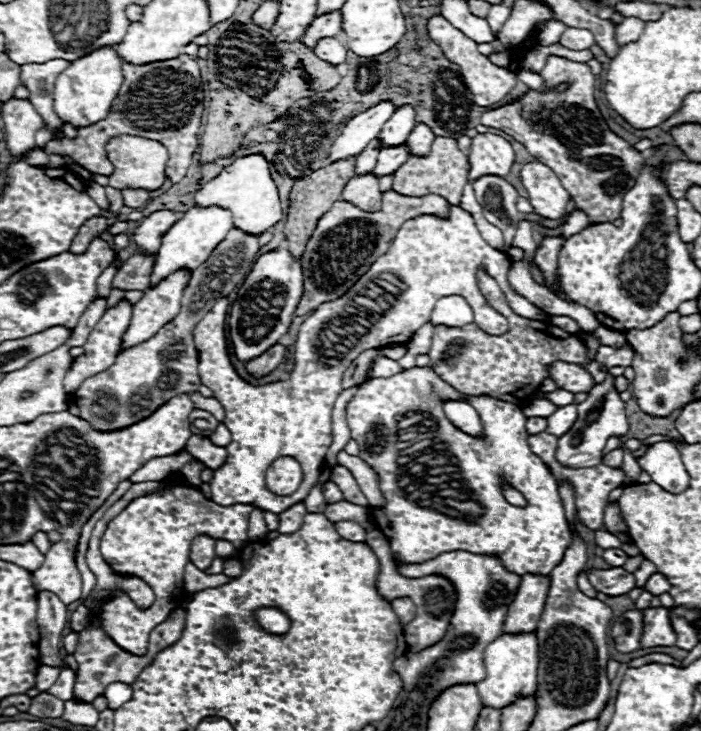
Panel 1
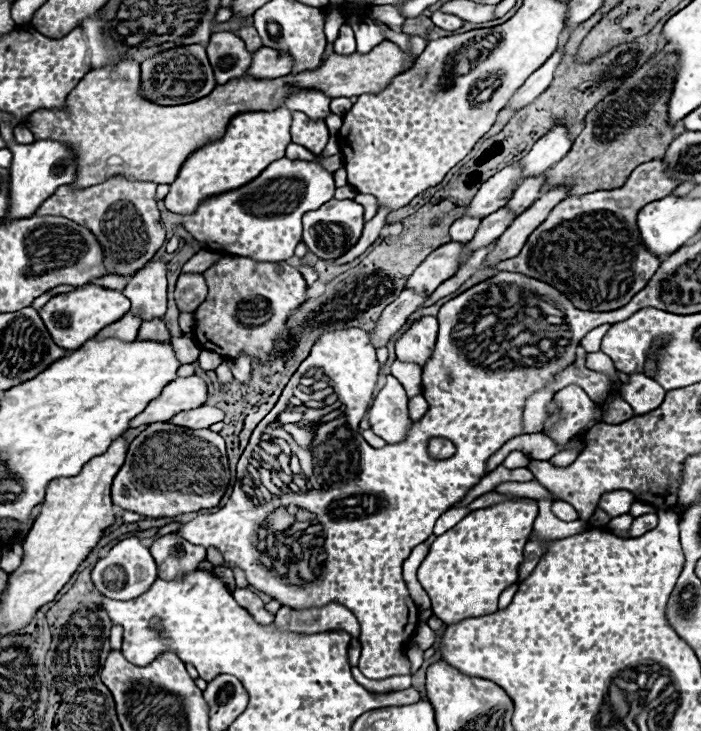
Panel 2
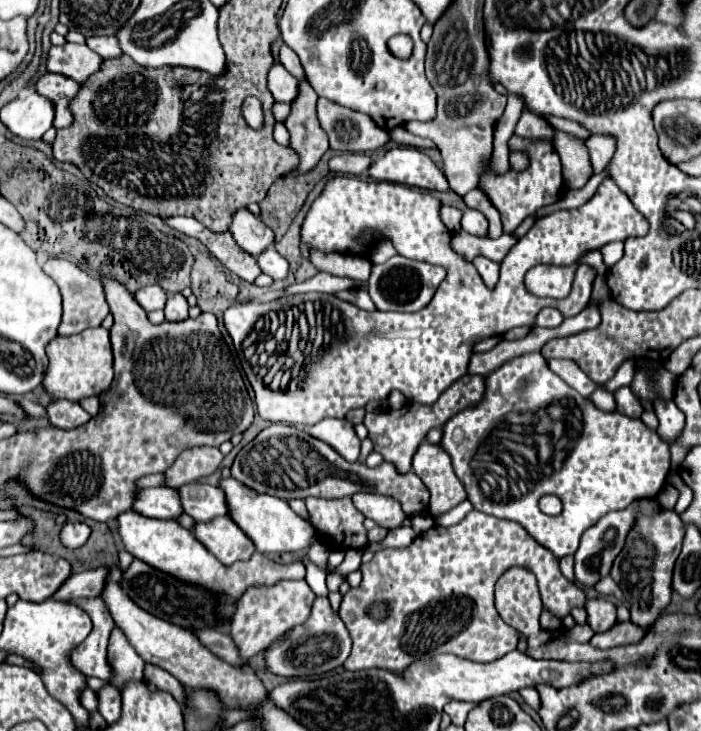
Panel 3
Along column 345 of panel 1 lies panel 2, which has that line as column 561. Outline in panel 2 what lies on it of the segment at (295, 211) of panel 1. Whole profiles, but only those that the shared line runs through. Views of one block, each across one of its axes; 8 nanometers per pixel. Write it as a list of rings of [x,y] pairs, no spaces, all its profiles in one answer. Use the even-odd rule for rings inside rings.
[[[666,46],[660,54],[652,56],[638,72],[634,72],[618,92],[606,96],[592,112],[586,116],[586,126],[574,140],[572,150],[564,160],[546,172],[546,182],[542,192],[558,186],[568,186],[568,196],[582,196],[592,190],[618,188],[626,182],[626,176],[638,166],[654,158],[664,158],[668,144],[684,132],[684,124],[670,126],[666,104],[674,88],[674,66],[676,56],[672,48]]]

